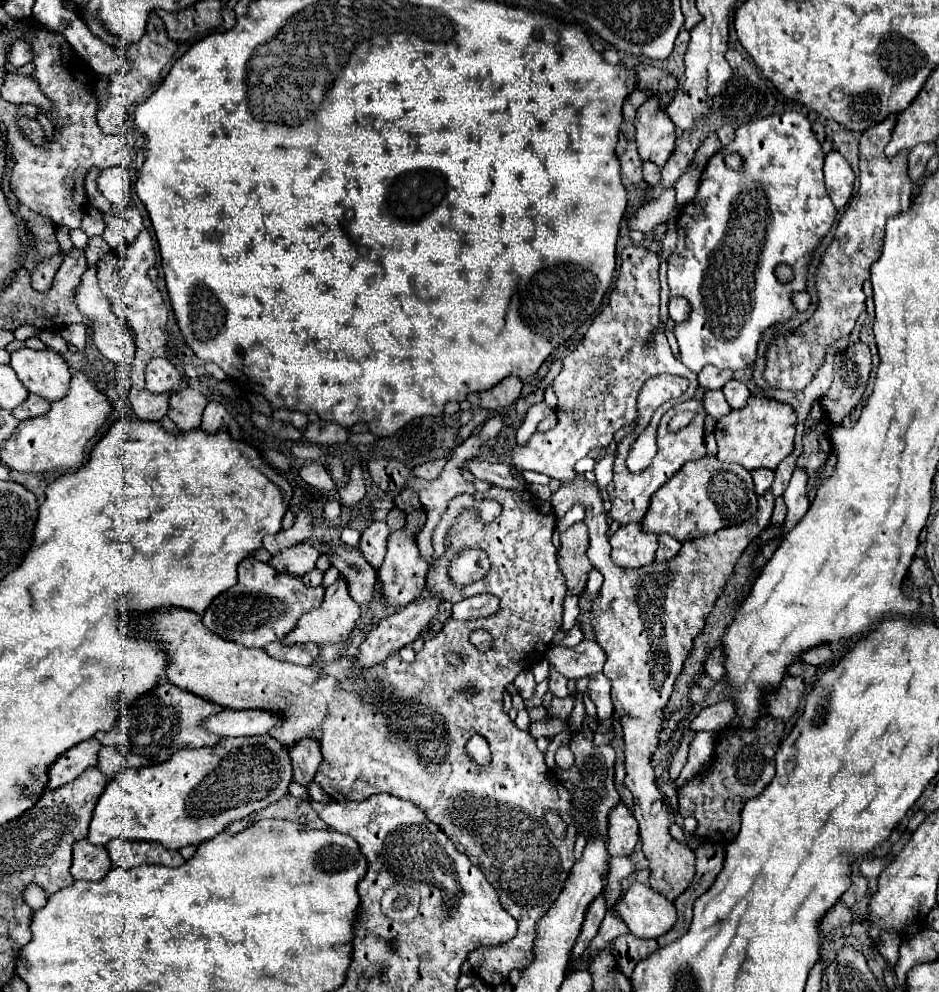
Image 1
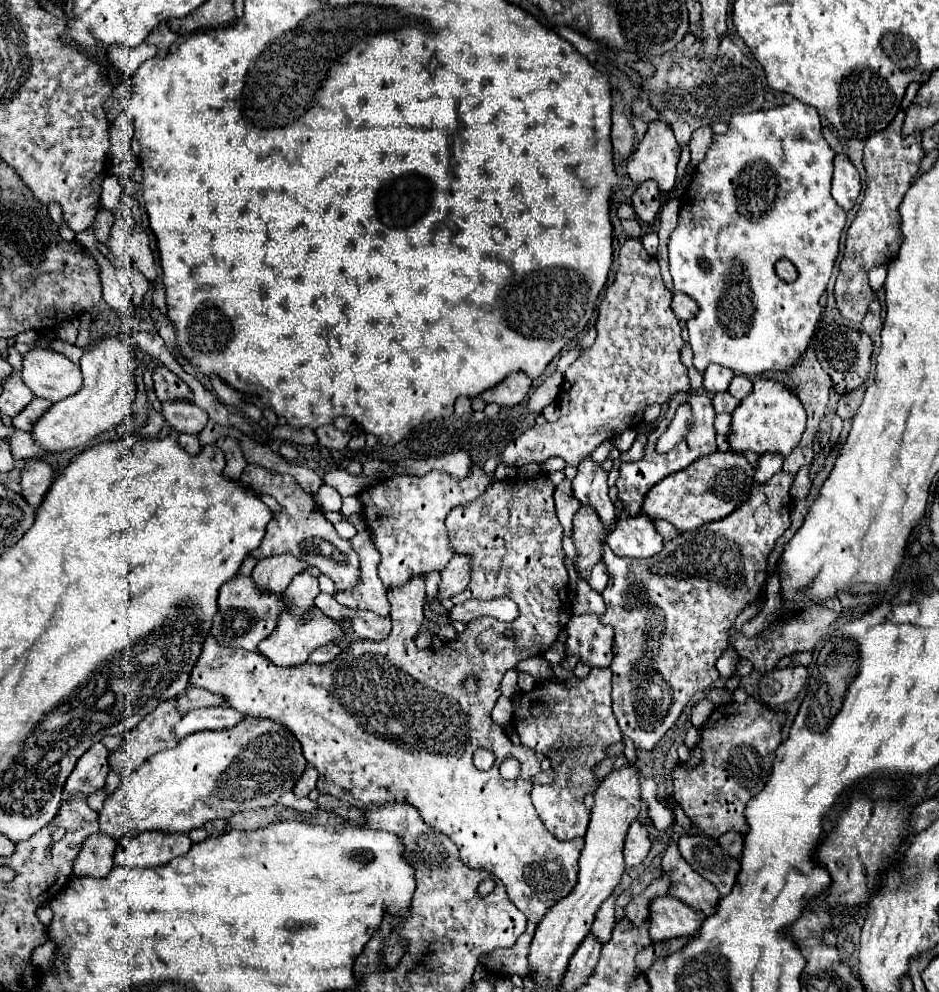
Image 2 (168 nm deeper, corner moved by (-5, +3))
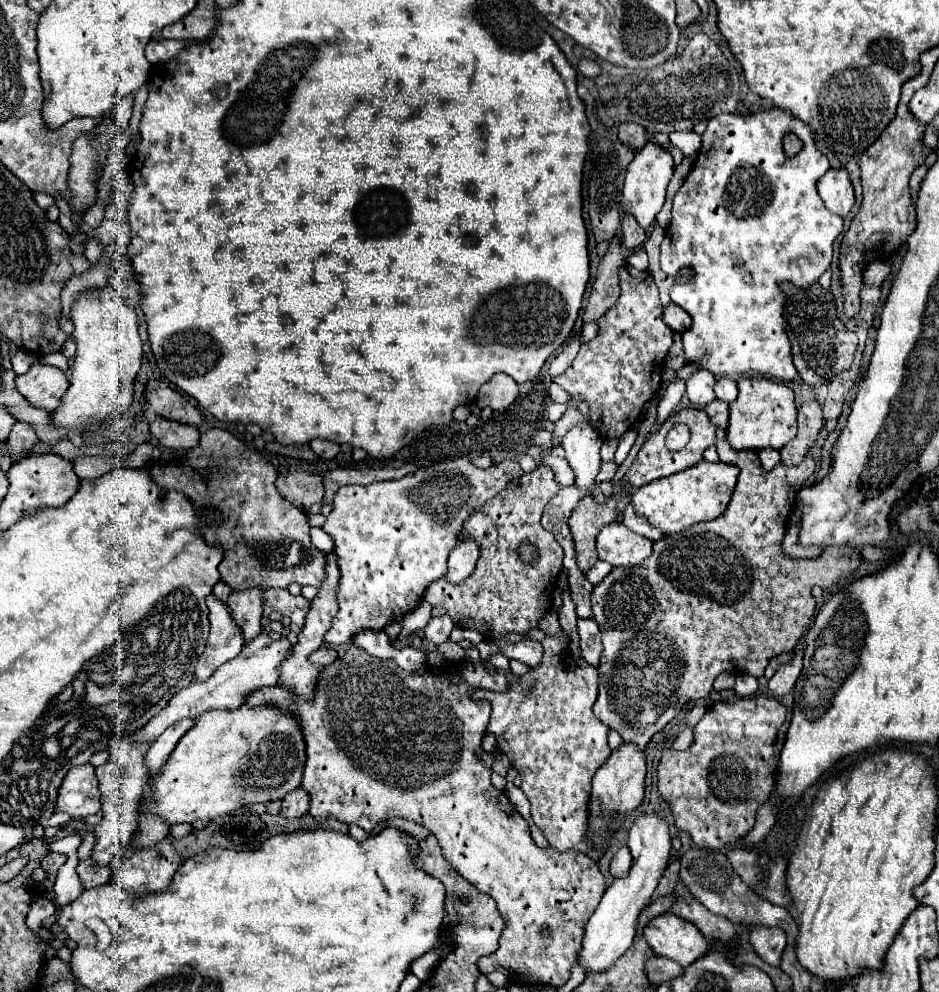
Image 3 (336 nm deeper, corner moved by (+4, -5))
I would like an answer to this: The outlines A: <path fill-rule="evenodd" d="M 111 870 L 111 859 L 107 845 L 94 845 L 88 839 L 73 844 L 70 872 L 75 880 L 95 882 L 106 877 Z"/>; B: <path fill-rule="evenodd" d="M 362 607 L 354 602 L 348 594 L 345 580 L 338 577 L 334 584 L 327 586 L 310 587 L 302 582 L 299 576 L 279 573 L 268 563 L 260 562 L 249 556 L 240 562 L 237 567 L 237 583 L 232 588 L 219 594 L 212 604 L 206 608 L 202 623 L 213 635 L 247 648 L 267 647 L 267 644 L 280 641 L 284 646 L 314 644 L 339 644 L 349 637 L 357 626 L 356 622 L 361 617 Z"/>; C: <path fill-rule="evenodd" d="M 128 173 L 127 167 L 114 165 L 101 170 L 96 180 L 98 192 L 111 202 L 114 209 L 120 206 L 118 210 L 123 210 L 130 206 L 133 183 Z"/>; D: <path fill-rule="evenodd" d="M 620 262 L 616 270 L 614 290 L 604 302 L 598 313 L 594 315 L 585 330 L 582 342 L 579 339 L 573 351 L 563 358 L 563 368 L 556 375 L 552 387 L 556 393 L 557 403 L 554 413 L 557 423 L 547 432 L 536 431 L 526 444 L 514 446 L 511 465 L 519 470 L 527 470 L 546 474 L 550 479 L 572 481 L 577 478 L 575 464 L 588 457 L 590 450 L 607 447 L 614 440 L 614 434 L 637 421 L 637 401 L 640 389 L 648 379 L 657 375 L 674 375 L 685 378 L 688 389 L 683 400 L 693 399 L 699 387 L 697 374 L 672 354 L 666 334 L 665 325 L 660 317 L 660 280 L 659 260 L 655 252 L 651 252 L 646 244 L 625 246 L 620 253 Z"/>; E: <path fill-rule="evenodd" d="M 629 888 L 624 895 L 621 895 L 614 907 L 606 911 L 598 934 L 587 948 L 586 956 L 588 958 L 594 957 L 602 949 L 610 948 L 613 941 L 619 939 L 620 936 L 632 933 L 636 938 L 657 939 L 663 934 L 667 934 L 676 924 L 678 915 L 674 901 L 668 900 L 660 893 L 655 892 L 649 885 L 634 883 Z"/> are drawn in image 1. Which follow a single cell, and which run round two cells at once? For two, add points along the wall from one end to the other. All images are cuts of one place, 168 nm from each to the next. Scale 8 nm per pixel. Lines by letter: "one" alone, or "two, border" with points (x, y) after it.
A: one
B: two, border (325, 589), (321, 602), (316, 607), (306, 611), (295, 622), (292, 629), (278, 640)
C: one
D: one
E: two, border (610, 910), (623, 921), (630, 932)

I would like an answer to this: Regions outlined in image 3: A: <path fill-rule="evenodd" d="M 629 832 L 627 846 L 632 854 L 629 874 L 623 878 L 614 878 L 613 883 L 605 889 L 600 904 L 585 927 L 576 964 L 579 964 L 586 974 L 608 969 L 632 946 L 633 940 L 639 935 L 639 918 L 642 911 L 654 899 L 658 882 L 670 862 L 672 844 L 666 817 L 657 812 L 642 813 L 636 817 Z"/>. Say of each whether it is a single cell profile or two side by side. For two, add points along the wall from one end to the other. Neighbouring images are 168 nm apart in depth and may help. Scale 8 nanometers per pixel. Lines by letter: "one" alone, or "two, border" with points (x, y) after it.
A: one

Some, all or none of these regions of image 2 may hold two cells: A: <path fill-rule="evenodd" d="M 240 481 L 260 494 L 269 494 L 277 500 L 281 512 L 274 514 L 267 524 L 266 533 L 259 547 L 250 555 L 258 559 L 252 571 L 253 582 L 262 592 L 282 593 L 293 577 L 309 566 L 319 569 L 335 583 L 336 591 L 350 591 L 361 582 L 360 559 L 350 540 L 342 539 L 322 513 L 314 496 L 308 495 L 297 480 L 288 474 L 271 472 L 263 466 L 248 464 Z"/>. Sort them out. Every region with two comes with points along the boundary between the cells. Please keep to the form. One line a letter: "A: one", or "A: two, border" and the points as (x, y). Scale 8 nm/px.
A: two, border (259, 560), (273, 554), (289, 552), (292, 555), (299, 556), (310, 565)

